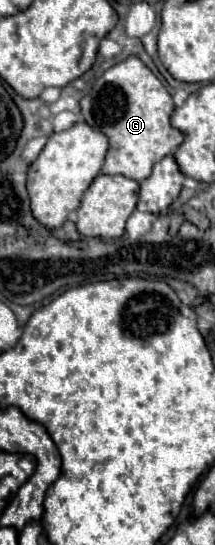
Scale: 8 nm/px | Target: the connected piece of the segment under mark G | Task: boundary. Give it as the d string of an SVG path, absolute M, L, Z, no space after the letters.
M127 57L107 69L81 99L81 115L85 121L93 129L105 133L111 141L103 173L119 173L139 183L145 181L151 175L153 165L163 157L173 155L183 143L183 133L169 123L173 109L171 95L139 57Z

